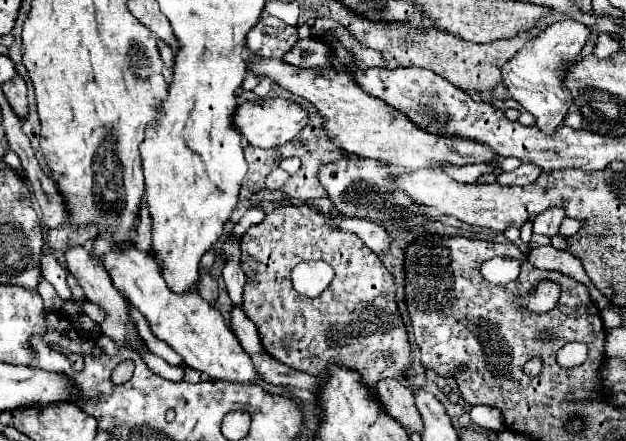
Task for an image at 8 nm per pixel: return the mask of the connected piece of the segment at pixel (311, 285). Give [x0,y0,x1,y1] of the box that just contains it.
[291,260,335,296]

